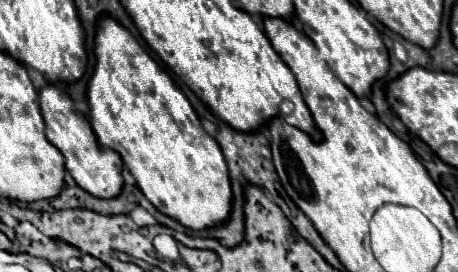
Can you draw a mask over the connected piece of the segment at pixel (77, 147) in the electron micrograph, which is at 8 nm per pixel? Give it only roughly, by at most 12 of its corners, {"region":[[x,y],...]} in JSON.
{"region":[[58,86],[40,90],[46,138],[94,198],[124,186],[120,154]]}

